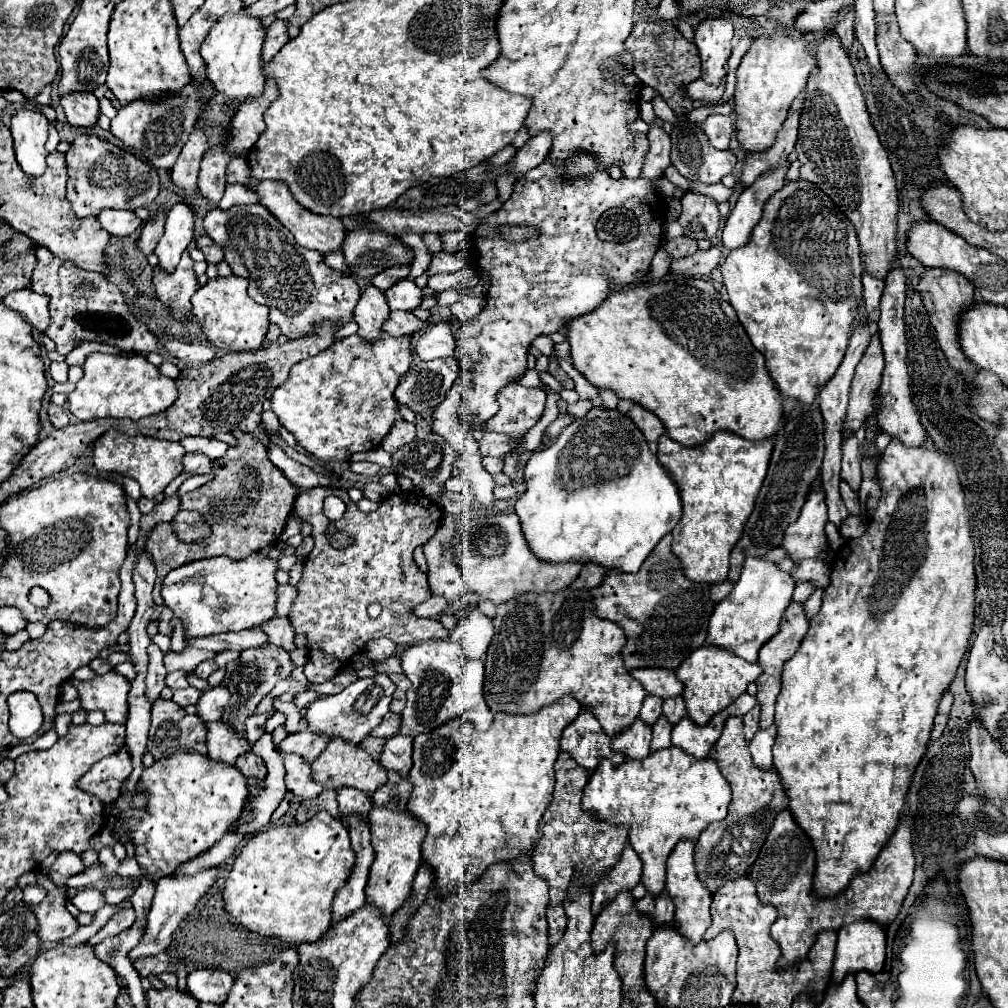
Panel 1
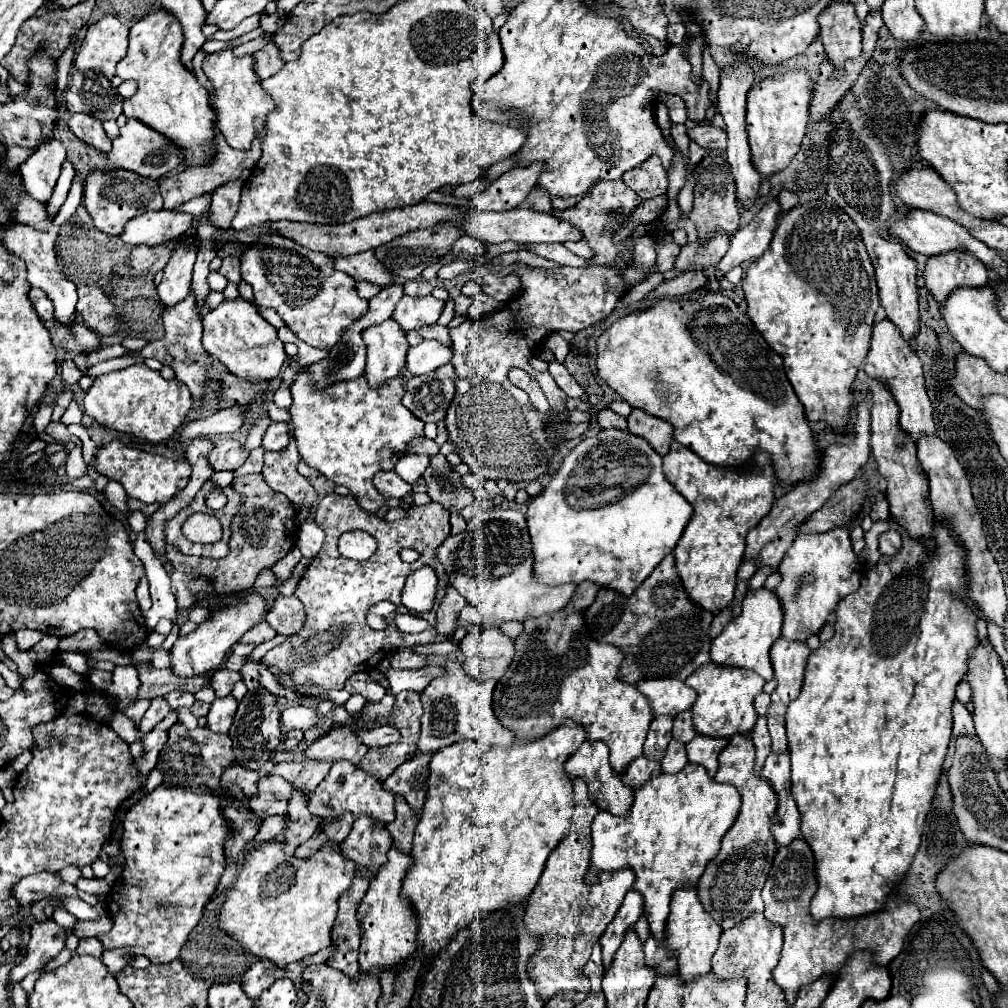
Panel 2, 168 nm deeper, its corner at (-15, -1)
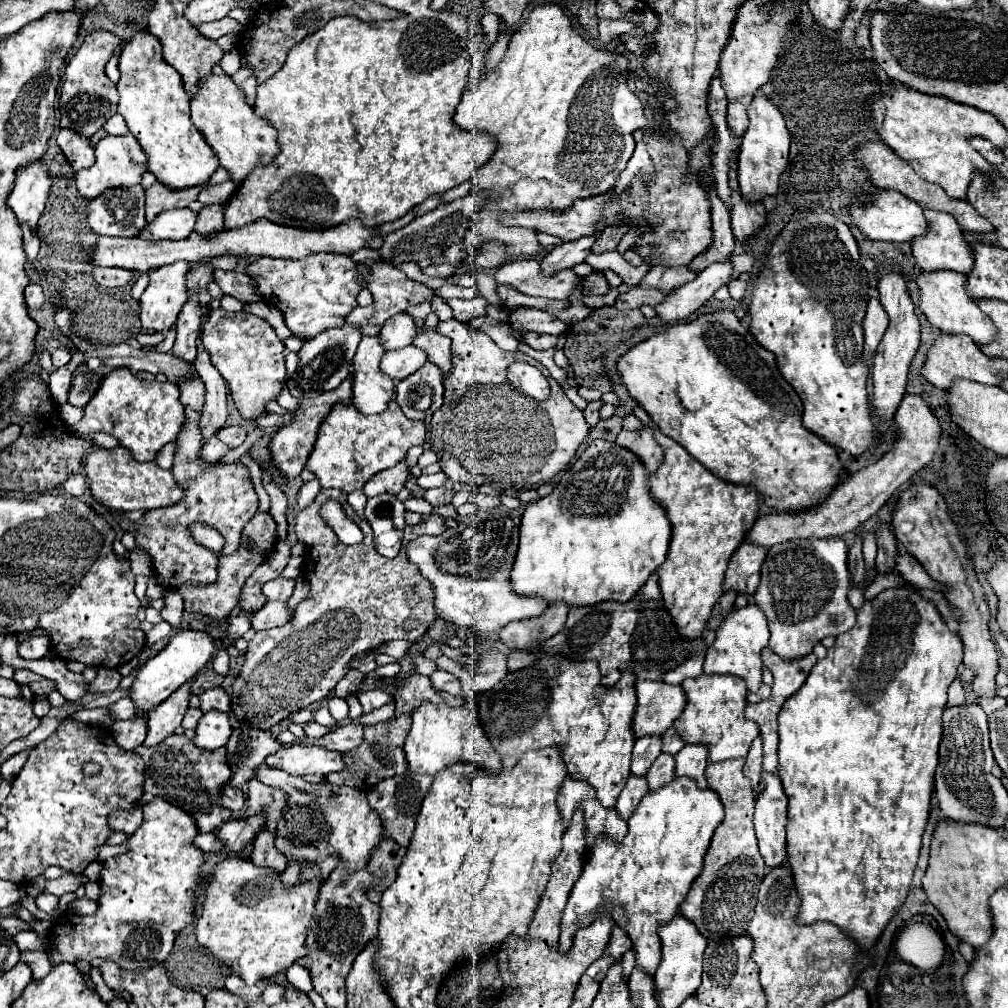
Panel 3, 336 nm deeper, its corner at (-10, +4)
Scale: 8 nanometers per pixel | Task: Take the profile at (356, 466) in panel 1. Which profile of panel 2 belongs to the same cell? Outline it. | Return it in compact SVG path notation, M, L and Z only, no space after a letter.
M378 471L374 475L374 487L380 491L382 497L386 499L402 499L412 491L412 485L406 483L404 479L398 477L396 471Z

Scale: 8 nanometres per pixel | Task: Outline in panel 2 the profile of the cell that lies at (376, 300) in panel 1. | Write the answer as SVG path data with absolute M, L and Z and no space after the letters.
M388 319L376 327L364 331L366 343L366 367L364 377L372 389L382 387L388 379L394 379L404 369L404 355L408 341L404 331L396 327L394 319Z

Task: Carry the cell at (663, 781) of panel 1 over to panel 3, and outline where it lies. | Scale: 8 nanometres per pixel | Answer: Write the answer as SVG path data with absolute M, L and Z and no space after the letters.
M687 776L673 778L667 786L647 792L635 808L633 816L629 818L629 832L627 838L623 838L623 842L615 842L605 834L599 834L599 838L595 838L595 846L591 846L583 872L575 882L569 902L561 914L559 950L567 952L571 948L571 940L577 928L589 924L599 912L611 912L615 924L625 928L629 938L633 940L633 948L637 952L637 966L641 966L649 974L655 974L661 960L661 942L657 928L667 924L677 914L679 904L687 896L693 880L703 870L705 852L711 844L715 828L721 822L723 804L719 802L719 796L711 788L699 788L697 782Z

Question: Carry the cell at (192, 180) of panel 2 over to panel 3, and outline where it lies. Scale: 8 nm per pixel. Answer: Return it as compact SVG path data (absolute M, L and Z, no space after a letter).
M155 182L145 192L145 210L147 210L147 222L151 222L159 212L171 210L171 208L185 208L189 202L197 200L197 194L207 186L191 186L189 190L171 190L169 186L163 186L163 182Z

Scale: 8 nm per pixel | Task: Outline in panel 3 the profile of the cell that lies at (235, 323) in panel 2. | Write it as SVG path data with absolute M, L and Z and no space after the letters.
M217 308L209 312L203 324L201 342L207 348L215 368L227 380L229 392L241 416L255 420L265 414L265 402L277 398L285 378L285 346L273 326L267 320L247 312L227 312Z

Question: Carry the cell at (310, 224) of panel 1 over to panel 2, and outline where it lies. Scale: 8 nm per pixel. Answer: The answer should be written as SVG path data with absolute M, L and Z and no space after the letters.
M362 251L360 255L352 255L348 259L334 259L336 267L356 281L366 281L372 285L378 285L380 289L394 283L392 273L376 259L374 251Z

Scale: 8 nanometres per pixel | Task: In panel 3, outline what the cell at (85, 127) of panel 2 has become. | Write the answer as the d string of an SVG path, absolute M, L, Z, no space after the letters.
M59 130L57 144L75 170L87 168L95 162L95 148L93 148L91 140L79 138L79 134L75 134L75 130Z

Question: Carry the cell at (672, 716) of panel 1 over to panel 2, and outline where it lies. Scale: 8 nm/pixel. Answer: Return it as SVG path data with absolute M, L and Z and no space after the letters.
M684 711L684 713L676 715L672 735L674 735L676 741L680 741L680 743L684 743L684 745L690 743L692 737L696 737L696 731L692 729L692 713L690 713L690 711Z

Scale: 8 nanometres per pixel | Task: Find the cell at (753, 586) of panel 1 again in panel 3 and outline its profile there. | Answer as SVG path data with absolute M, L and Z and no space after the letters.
M747 604L743 608L733 608L731 614L723 620L723 624L717 630L715 642L707 648L705 654L705 674L735 674L741 676L747 682L749 692L757 690L763 680L763 660L761 660L761 650L769 642L769 628L767 628L767 618L763 610L755 604Z

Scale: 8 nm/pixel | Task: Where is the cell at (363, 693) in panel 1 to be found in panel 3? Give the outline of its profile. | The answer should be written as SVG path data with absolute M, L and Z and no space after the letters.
M315 744L283 746L277 750L277 754L271 754L265 762L267 762L267 766L285 770L293 776L305 776L305 774L327 776L329 772L343 770L341 752L327 750L327 748L315 746Z

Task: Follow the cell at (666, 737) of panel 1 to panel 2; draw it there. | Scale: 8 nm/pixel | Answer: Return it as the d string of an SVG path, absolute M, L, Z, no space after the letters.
M672 739L672 743L668 745L666 757L662 759L662 771L664 773L678 773L682 771L686 765L686 749L682 743L676 743L676 739Z

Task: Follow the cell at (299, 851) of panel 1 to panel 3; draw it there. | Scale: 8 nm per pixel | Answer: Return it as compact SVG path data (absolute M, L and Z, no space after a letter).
M227 856L213 870L213 878L205 888L203 908L197 918L197 940L211 954L215 954L223 964L231 966L243 980L251 986L261 978L269 978L277 972L285 972L297 958L307 954L305 938L307 926L311 924L311 916L315 910L315 902L319 898L319 882L303 882L299 886L285 886L281 882L281 872L255 866L245 856Z

